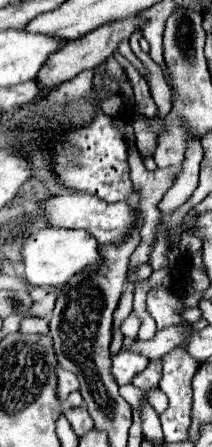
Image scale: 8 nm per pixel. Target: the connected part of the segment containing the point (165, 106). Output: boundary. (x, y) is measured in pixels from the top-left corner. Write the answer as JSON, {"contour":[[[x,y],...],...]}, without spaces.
{"contour":[[[133,34],[129,38],[131,50],[145,64],[145,68],[147,68],[147,84],[149,84],[151,96],[153,96],[157,108],[159,108],[159,116],[165,116],[171,110],[171,88],[165,82],[165,76],[161,72],[161,66],[157,62],[153,62],[151,56],[139,48],[139,44],[137,44],[139,38],[141,38],[141,34]]]}

